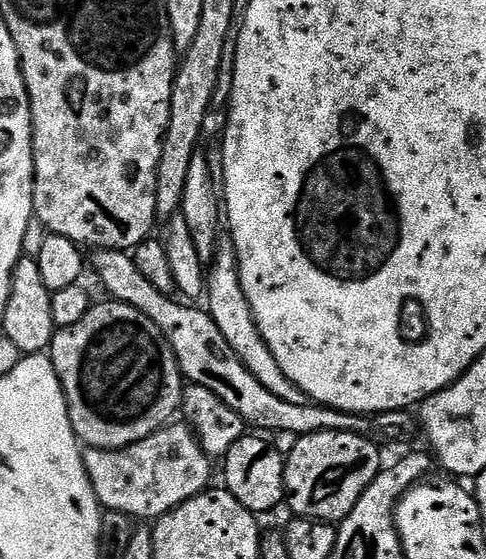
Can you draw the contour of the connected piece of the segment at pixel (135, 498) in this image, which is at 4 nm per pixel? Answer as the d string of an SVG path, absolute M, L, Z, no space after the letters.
M168 424L123 449L83 449L85 471L104 510L125 513L132 519L158 519L212 484L212 458L186 424L175 424Z

